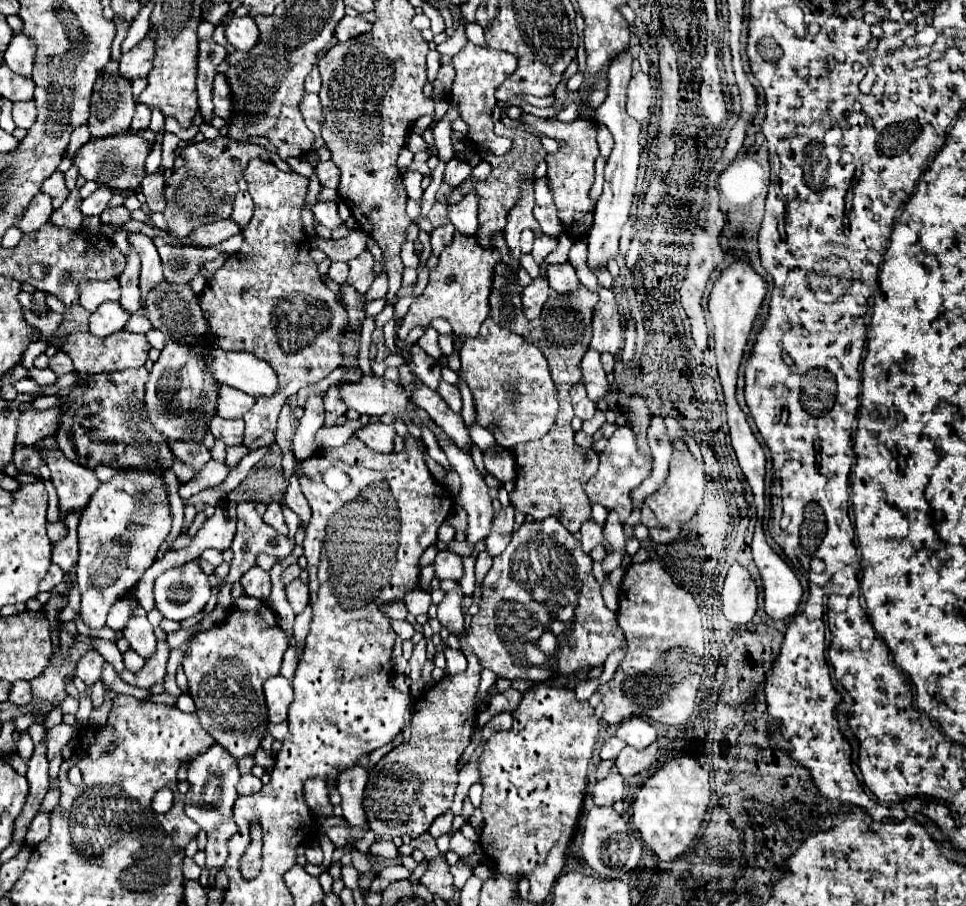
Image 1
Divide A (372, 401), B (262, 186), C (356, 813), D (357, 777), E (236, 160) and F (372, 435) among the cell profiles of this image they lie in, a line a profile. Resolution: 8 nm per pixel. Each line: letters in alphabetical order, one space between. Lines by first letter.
A
B
C D
E
F

